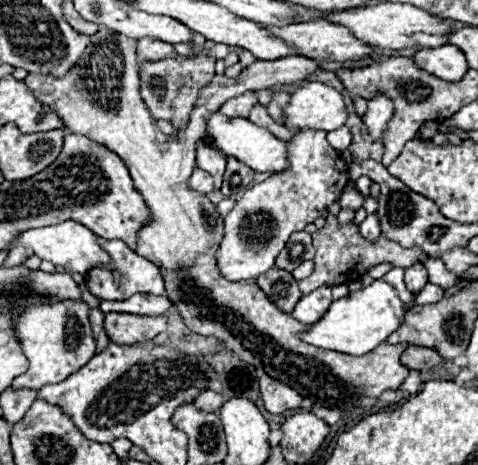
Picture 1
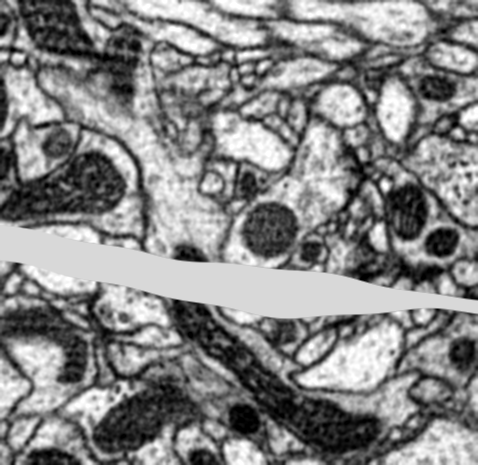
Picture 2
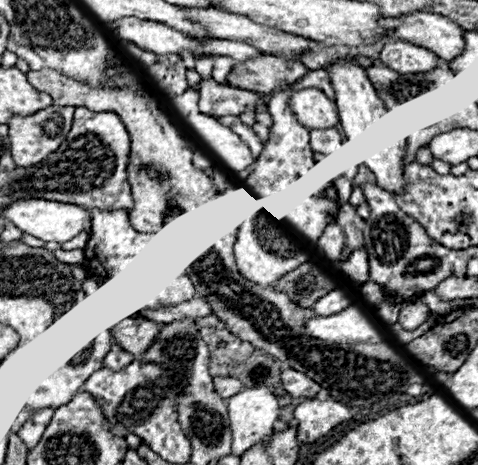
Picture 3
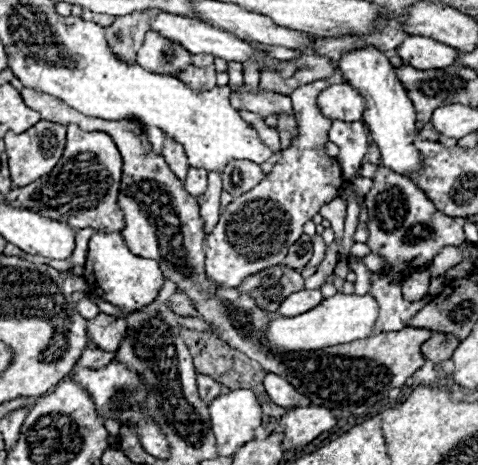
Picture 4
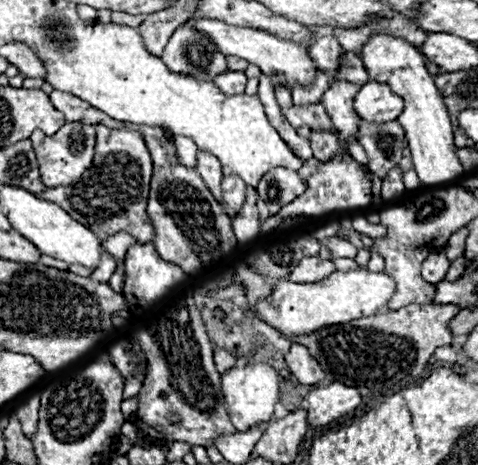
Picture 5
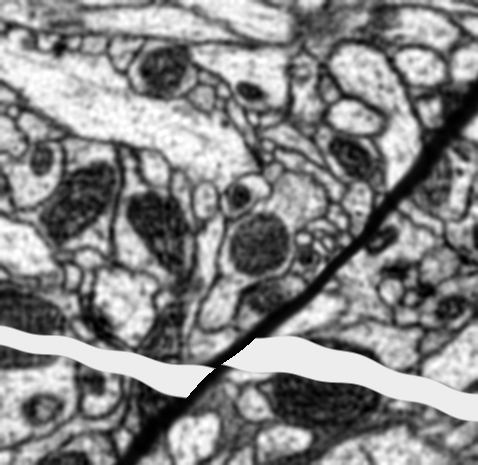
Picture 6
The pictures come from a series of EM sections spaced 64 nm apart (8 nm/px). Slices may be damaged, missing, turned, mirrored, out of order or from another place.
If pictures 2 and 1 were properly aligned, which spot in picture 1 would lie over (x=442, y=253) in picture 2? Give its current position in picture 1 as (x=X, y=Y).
(x=431, y=241)

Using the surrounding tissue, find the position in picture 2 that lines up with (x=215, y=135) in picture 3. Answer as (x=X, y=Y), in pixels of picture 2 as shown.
(x=255, y=135)

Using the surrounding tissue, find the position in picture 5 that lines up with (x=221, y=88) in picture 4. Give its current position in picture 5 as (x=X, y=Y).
(x=251, y=91)

